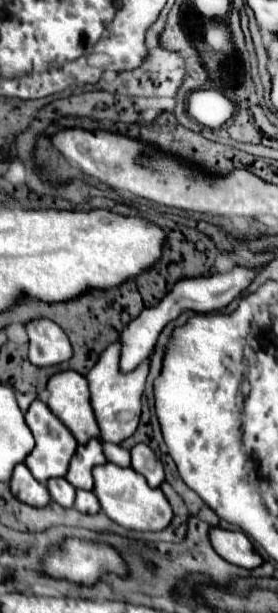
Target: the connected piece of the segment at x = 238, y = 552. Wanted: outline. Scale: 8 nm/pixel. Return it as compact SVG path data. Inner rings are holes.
M212 528L210 540L212 540L212 548L216 548L216 552L220 552L220 556L224 556L224 560L228 560L230 564L236 564L248 570L262 564L260 554L254 550L252 542L244 532Z

